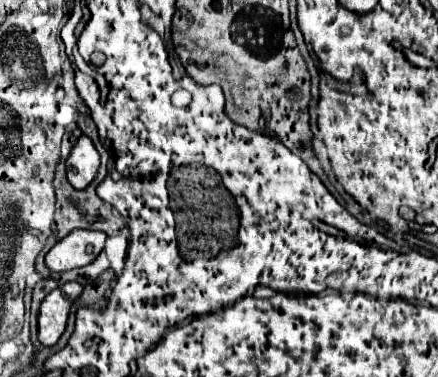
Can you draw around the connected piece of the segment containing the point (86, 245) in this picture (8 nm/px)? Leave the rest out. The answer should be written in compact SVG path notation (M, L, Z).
M74 230L46 254L46 266L52 272L66 272L88 266L98 258L104 248L104 242L104 232Z

